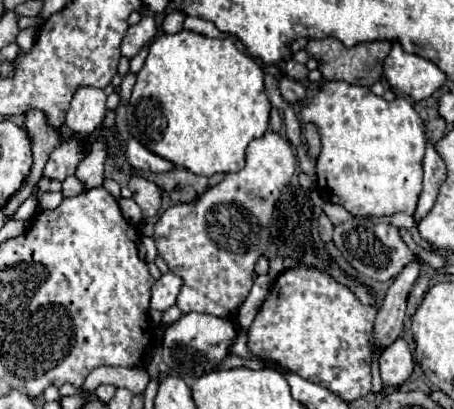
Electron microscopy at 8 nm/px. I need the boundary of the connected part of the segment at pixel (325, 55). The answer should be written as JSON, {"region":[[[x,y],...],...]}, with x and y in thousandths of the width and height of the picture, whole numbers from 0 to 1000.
{"region":[[[711,93],[711,98],[681,98],[672,122],[681,127],[681,137],[694,137],[703,147],[703,171],[711,176],[716,196],[760,196],[769,205],[822,210],[844,191],[844,147],[861,122],[861,103],[852,98],[800,103],[778,117],[764,117],[742,93]]]}

